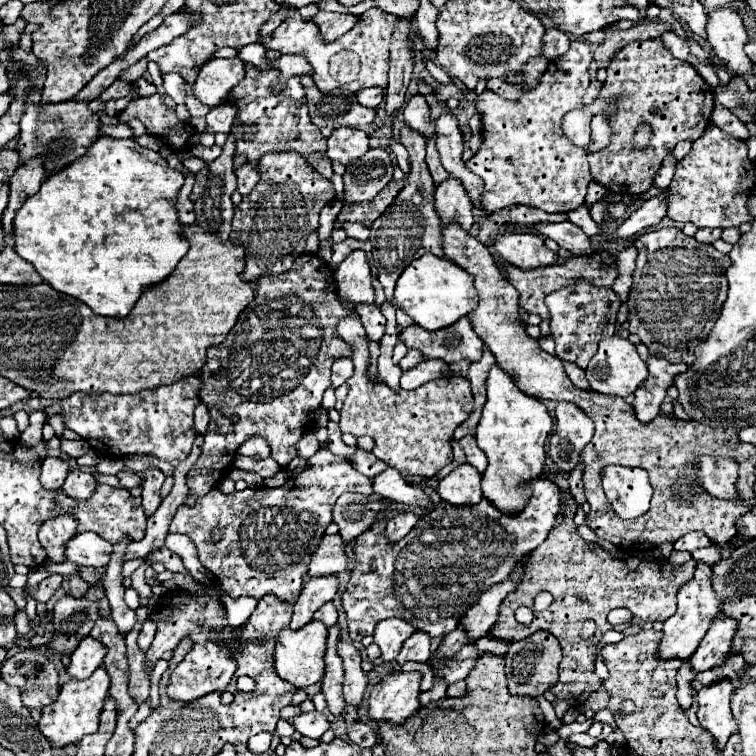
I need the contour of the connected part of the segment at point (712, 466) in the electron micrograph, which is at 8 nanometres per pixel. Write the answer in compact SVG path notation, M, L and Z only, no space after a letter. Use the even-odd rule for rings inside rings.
M700 456L694 460L698 468L698 484L714 498L742 500L736 490L738 462L724 456Z

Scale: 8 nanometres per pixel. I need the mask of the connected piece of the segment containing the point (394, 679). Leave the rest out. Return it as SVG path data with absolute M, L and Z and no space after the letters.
M398 672L386 676L372 688L368 698L368 716L376 722L402 724L418 710L420 672Z

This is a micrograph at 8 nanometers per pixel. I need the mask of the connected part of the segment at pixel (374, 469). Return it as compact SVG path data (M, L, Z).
M360 448L352 454L352 464L356 470L360 470L368 478L374 478L378 476L378 472L386 470L386 464L382 464L382 460L378 460L372 452L364 452Z

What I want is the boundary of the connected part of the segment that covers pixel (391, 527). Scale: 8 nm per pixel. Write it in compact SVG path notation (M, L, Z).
M402 512L402 514L396 514L388 520L388 526L386 526L386 536L394 542L394 540L400 540L404 538L414 526L416 522L420 520L418 514L412 514L412 512Z

